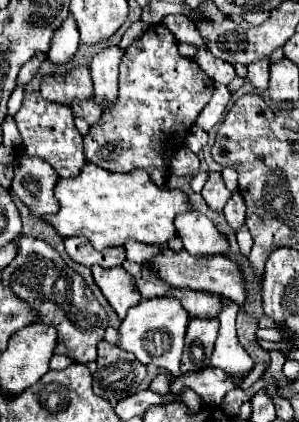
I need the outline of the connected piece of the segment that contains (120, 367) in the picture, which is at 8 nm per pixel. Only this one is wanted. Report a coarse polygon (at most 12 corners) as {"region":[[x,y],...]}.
{"region":[[100,341],[94,393],[116,405],[138,391],[146,367]]}

